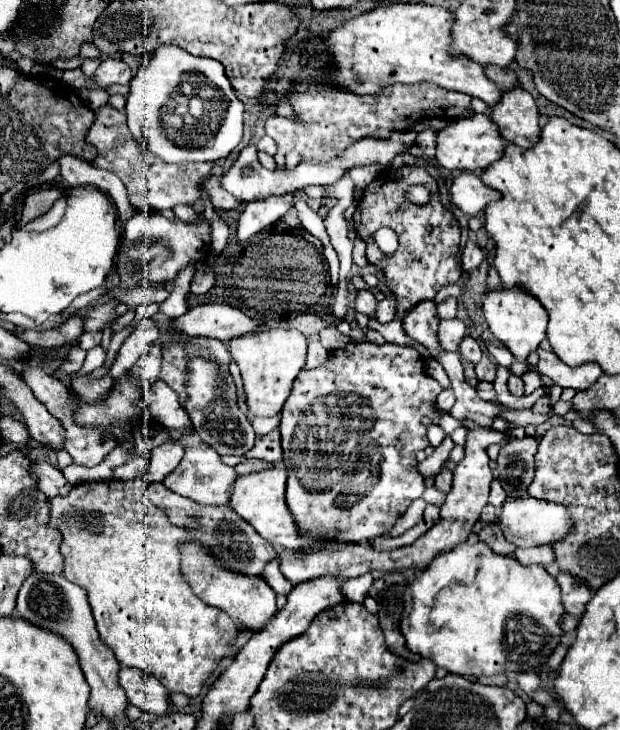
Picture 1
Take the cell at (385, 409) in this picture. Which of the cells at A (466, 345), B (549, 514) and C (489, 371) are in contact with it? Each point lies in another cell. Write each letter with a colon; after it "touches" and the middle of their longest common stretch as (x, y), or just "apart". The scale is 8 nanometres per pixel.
A: apart
B: apart
C: apart

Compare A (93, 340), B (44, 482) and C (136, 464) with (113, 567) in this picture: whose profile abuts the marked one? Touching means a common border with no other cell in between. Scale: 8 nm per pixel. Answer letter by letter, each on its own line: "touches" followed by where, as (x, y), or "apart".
A: apart
B: touches (62, 496)
C: touches (124, 480)

